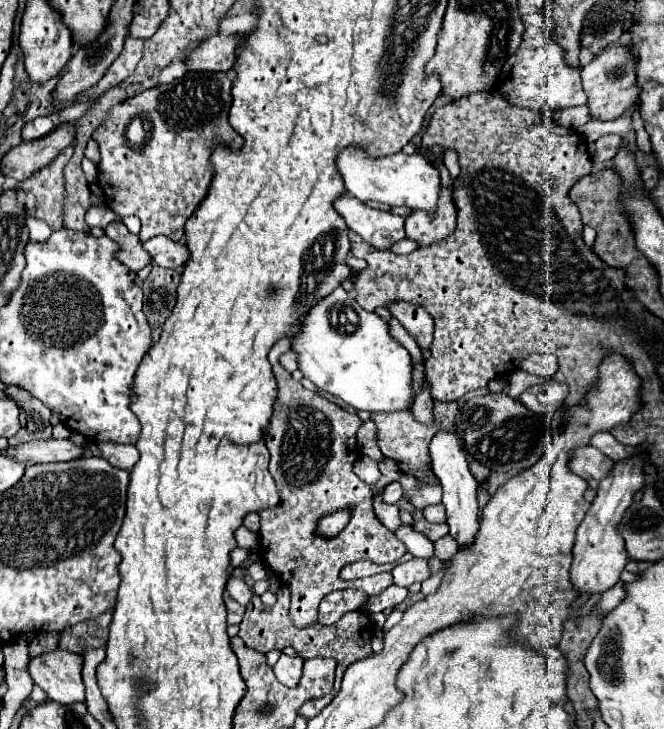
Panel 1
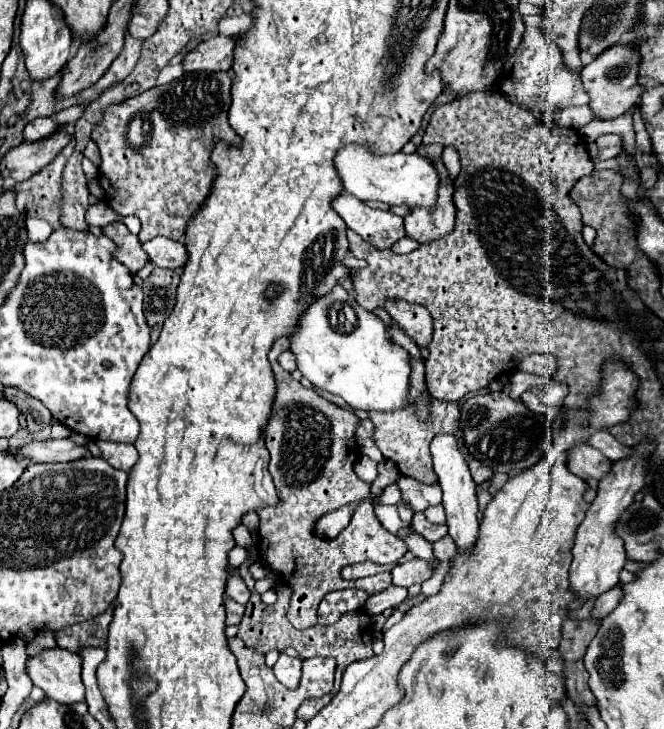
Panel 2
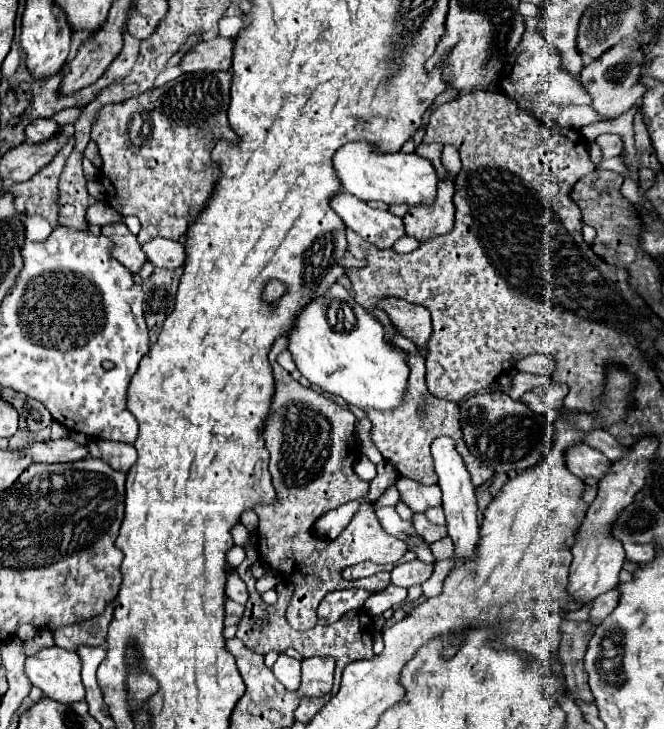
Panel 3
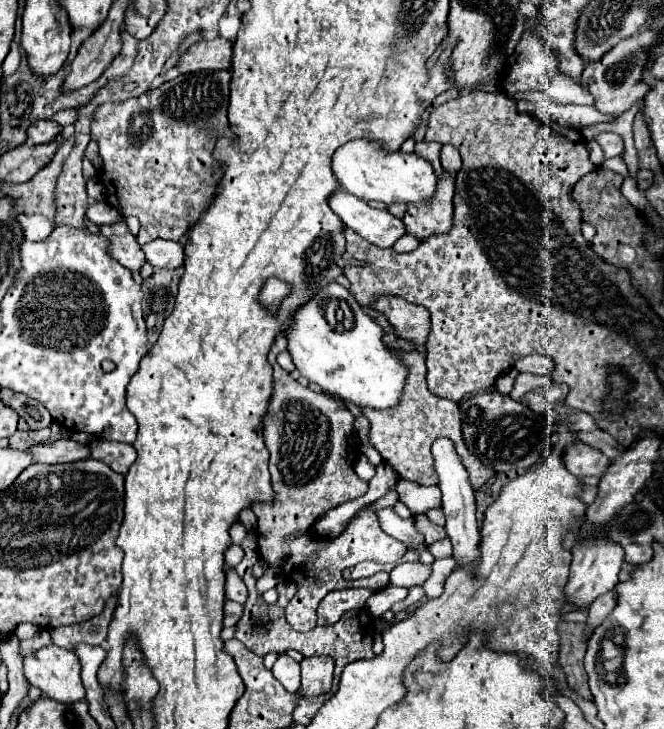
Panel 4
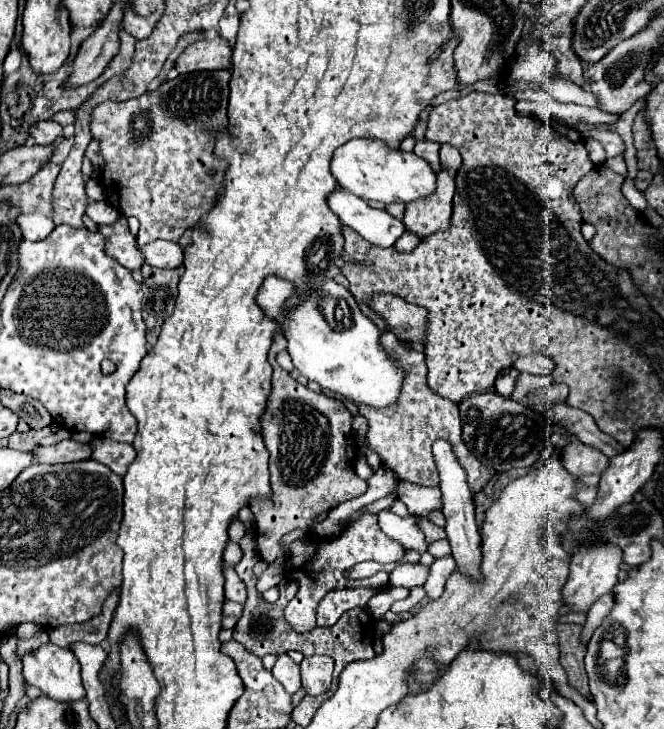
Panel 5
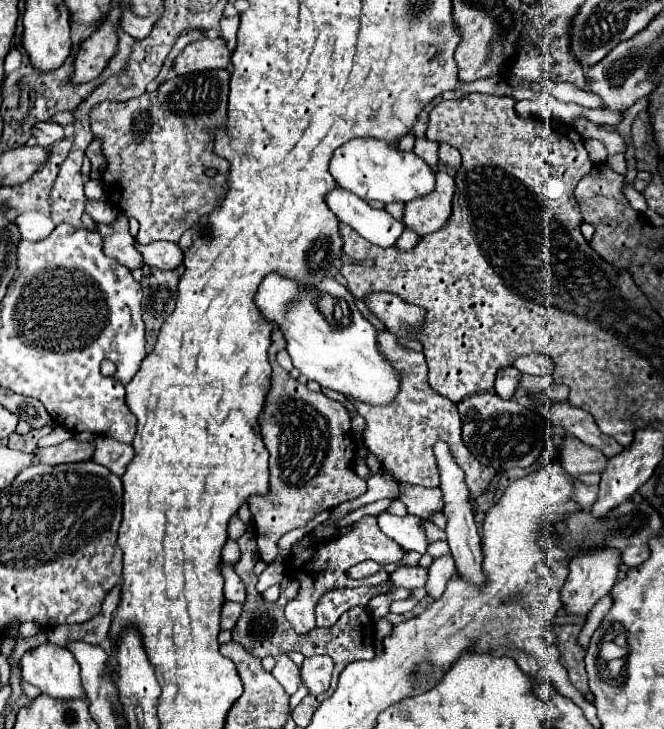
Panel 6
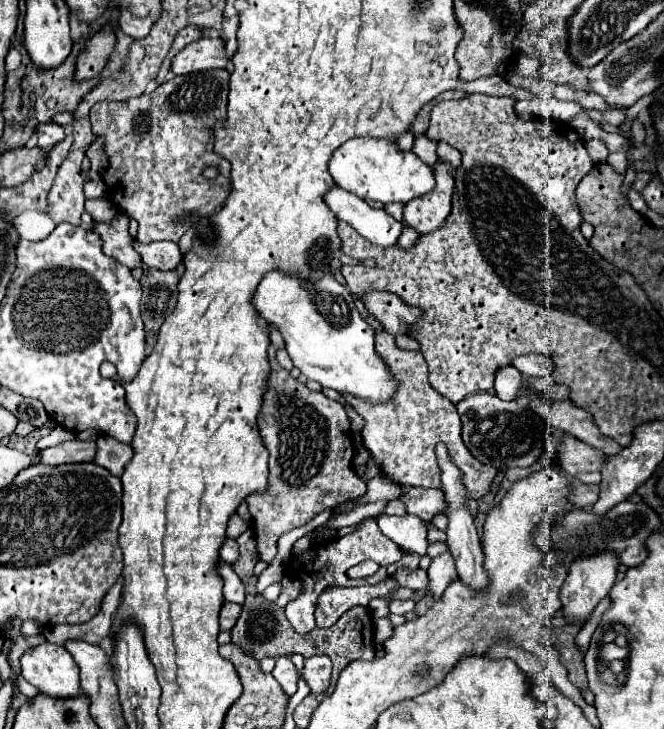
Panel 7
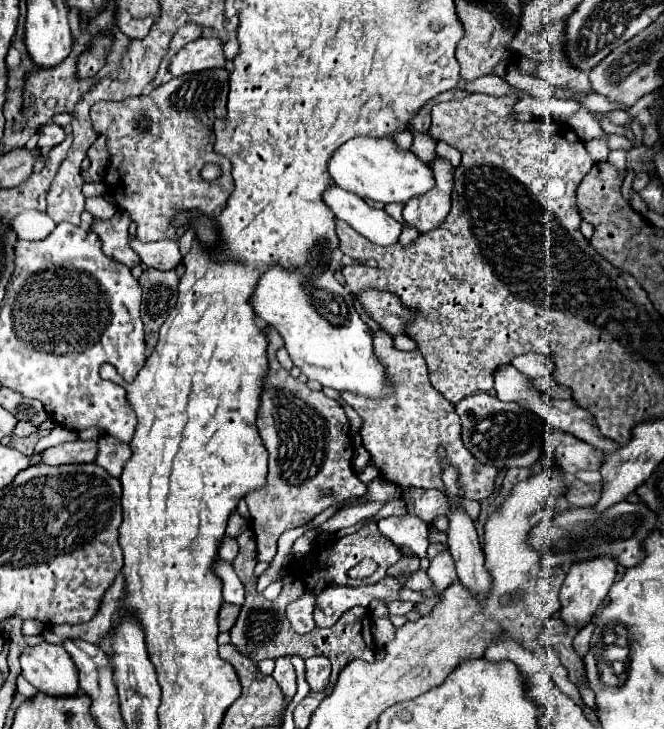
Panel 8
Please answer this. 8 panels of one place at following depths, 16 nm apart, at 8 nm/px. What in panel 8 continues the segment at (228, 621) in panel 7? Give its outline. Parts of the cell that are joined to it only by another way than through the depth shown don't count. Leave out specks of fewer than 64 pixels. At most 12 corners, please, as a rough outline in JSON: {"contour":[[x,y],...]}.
{"contour":[[222,604],[218,612],[220,632],[228,632],[236,622],[240,606]]}

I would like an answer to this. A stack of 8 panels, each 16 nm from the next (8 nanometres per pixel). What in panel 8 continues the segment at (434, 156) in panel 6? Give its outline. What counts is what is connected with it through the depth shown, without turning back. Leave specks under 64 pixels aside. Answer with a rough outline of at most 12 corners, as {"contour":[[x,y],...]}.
{"contour":[[408,130],[410,150],[428,164],[436,154],[436,140],[428,132]]}

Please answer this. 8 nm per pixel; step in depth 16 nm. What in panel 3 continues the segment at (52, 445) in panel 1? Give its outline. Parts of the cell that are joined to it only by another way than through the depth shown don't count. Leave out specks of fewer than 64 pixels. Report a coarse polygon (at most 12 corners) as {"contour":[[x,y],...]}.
{"contour":[[70,438],[30,444],[24,454],[34,462],[76,462],[88,446]]}

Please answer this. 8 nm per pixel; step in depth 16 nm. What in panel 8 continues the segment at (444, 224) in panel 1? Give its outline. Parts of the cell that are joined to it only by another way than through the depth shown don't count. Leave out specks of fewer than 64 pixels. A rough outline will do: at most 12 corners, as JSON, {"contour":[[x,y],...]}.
{"contour":[[430,164],[434,188],[404,204],[404,222],[428,232],[450,208],[452,164]]}

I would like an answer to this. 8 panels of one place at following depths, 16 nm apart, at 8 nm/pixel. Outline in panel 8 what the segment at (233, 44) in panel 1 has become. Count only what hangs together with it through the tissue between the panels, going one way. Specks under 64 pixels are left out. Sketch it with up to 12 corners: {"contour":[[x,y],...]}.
{"contour":[[218,38],[188,42],[170,62],[168,72],[182,76],[224,68]]}

